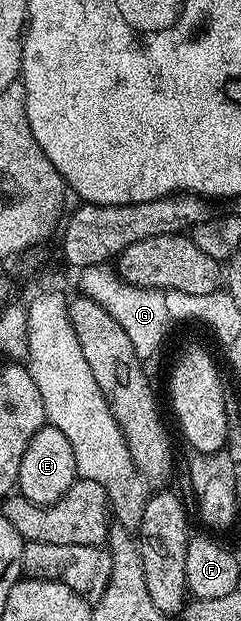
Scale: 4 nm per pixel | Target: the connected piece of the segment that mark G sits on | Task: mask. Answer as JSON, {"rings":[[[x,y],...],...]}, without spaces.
{"rings":[[[112,265],[86,266],[80,271],[81,290],[84,297],[90,298],[105,308],[107,312],[131,336],[131,344],[135,348],[135,356],[148,360],[157,349],[165,342],[165,333],[169,330],[171,319],[167,312],[167,300],[160,289],[150,286],[137,286],[135,283],[126,282]]]}

